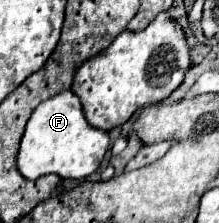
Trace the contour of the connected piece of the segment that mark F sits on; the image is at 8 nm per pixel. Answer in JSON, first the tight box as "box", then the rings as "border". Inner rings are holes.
{"box":[18,90,110,180],"border":[[[64,90],[54,98],[44,100],[32,112],[18,152],[18,170],[24,178],[36,180],[44,174],[58,174],[60,178],[86,180],[98,170],[106,150],[110,146],[108,134],[88,124],[82,104],[72,90]]]}

